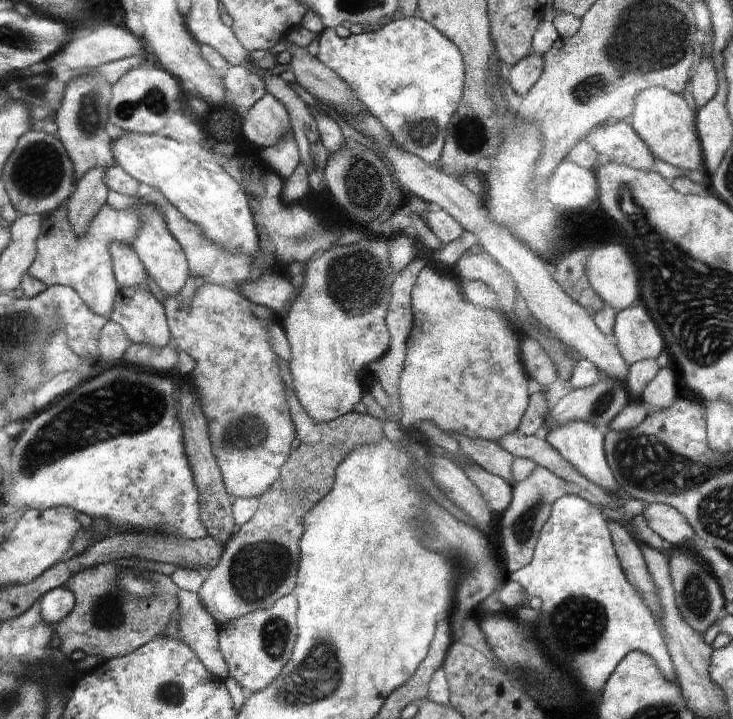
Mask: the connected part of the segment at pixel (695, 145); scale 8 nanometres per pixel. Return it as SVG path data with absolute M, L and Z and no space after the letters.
M660 87L644 89L639 92L631 115L632 120L629 123L654 157L684 170L704 170L703 146L700 146L702 141L698 140L699 134L696 134L698 122L694 122L694 110L688 108L682 94Z

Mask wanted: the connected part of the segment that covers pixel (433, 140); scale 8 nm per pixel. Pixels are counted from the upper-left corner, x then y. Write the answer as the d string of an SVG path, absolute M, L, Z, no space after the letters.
M418 15L400 16L386 23L381 30L362 32L346 38L338 37L335 29L324 28L319 33L319 51L316 57L334 69L355 90L365 109L386 127L404 150L427 163L440 160L448 122L459 108L466 78L463 54L457 44L444 36L444 33Z

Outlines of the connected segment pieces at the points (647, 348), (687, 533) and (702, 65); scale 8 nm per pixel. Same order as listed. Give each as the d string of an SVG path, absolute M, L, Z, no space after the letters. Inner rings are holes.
M640 302L622 309L615 316L613 334L619 353L630 364L644 359L656 359L662 349L666 348L660 328Z
M662 503L647 504L642 516L647 520L648 526L665 541L681 547L697 538L693 526L680 511Z
M712 57L702 59L696 63L692 73L691 87L689 88L698 108L703 107L709 100L714 98L717 91L717 72L713 65Z

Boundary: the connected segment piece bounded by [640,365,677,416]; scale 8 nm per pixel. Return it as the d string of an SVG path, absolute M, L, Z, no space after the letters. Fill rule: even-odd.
M670 366L662 367L656 376L644 387L641 392L641 400L650 405L649 416L657 410L664 410L671 407L674 399L677 398L676 383Z

